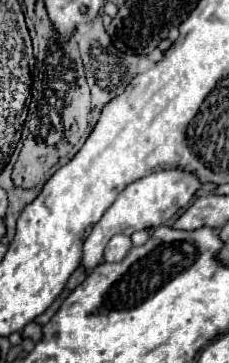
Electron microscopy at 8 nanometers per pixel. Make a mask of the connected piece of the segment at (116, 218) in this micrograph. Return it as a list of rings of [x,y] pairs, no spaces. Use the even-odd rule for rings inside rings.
[[[169,169],[169,171],[157,171],[151,175],[141,177],[139,181],[127,185],[115,199],[115,203],[105,211],[101,221],[93,227],[91,235],[87,237],[83,245],[83,261],[81,265],[85,269],[93,269],[99,259],[103,259],[103,249],[109,243],[109,239],[117,233],[131,235],[133,231],[139,229],[149,229],[149,227],[159,227],[167,219],[171,219],[179,209],[187,207],[193,195],[201,189],[201,181],[193,171],[183,171],[183,169]]]

